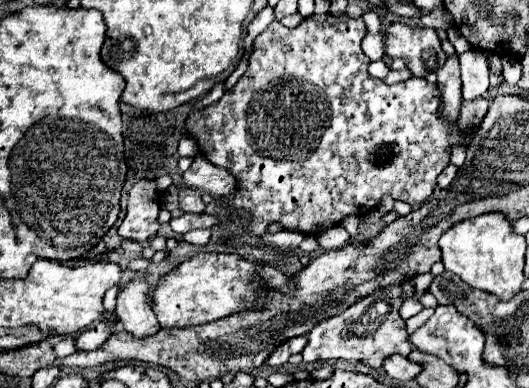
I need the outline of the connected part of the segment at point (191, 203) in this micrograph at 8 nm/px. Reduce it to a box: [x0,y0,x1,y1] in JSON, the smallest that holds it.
[180,188,204,214]

